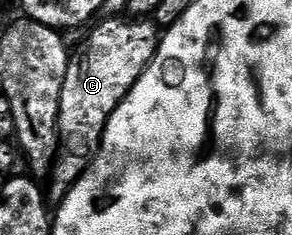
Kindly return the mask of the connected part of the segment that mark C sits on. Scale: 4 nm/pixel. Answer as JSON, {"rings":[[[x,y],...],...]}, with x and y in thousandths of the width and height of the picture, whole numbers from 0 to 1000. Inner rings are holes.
{"rings":[[[486,68],[428,72],[325,89],[291,132],[295,166],[250,200],[219,374],[205,391],[199,643],[151,774],[151,821],[175,864],[209,868],[233,817],[247,817],[260,766],[288,749],[308,685],[349,626],[349,583],[384,477],[397,477],[425,409],[438,409],[466,340],[479,340],[541,209],[548,128],[524,89]]]}

